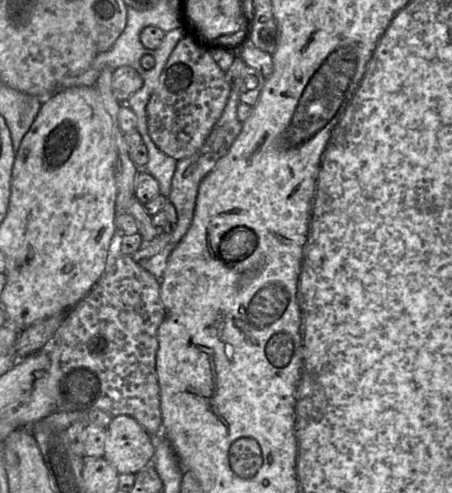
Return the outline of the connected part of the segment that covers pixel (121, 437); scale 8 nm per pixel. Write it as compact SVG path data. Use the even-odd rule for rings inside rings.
M112 417L107 429L104 448L105 459L119 474L137 474L152 464L155 438L133 417Z

